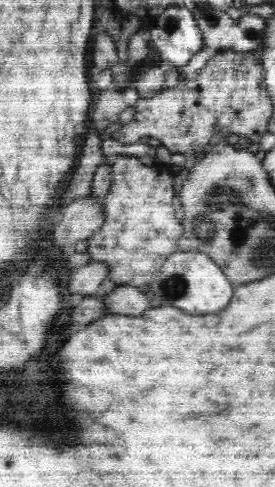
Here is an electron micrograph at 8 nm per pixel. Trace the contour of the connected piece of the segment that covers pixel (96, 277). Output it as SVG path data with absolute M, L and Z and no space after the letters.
M89 262L74 270L73 275L68 277L67 289L70 293L89 296L101 292L103 281L109 279L109 267L107 264Z

